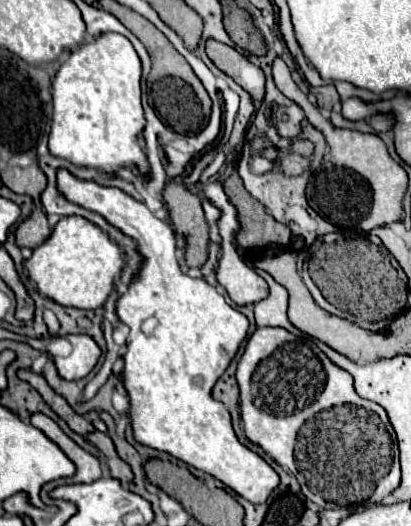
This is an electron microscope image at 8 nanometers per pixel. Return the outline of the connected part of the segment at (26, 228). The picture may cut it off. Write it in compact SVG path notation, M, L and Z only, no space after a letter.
M35 212L35 216L29 216L25 222L17 228L17 244L21 248L37 248L51 236L51 226L47 222L47 214Z

